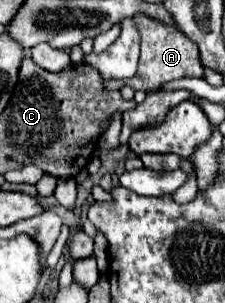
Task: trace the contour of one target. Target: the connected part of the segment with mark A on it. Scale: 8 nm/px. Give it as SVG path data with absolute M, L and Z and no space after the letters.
M135 16L133 22L141 34L141 58L139 58L137 74L131 80L127 80L129 86L133 86L135 90L153 92L163 88L167 82L173 82L179 78L187 78L187 76L203 78L199 50L187 36L183 36L181 30L159 24L147 16Z

